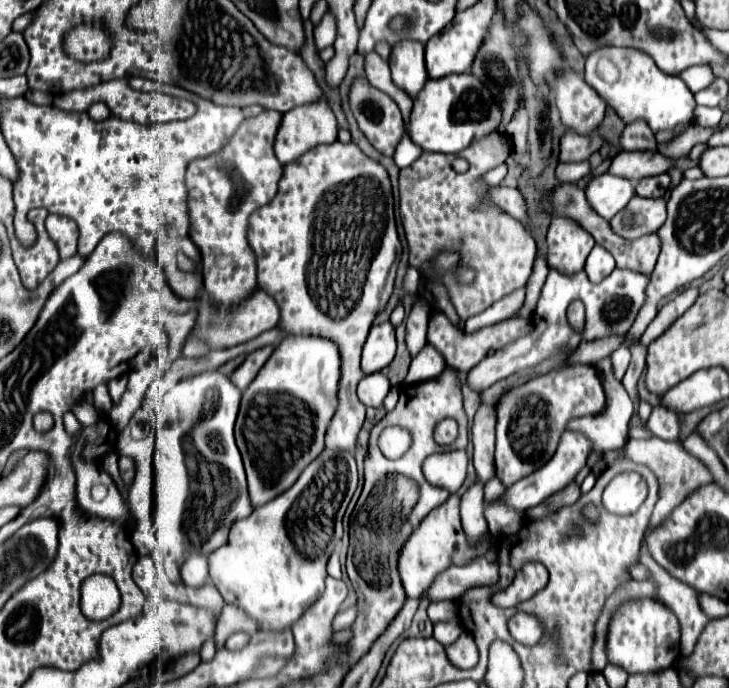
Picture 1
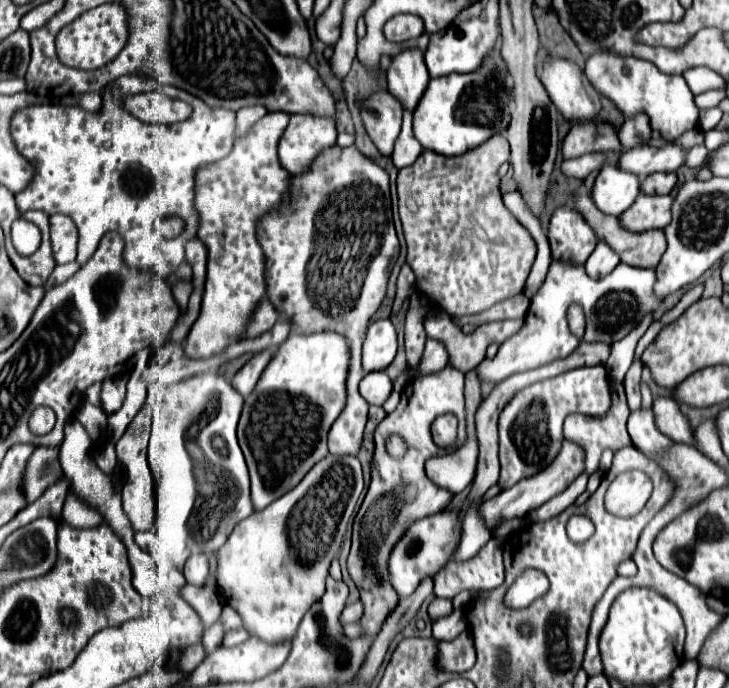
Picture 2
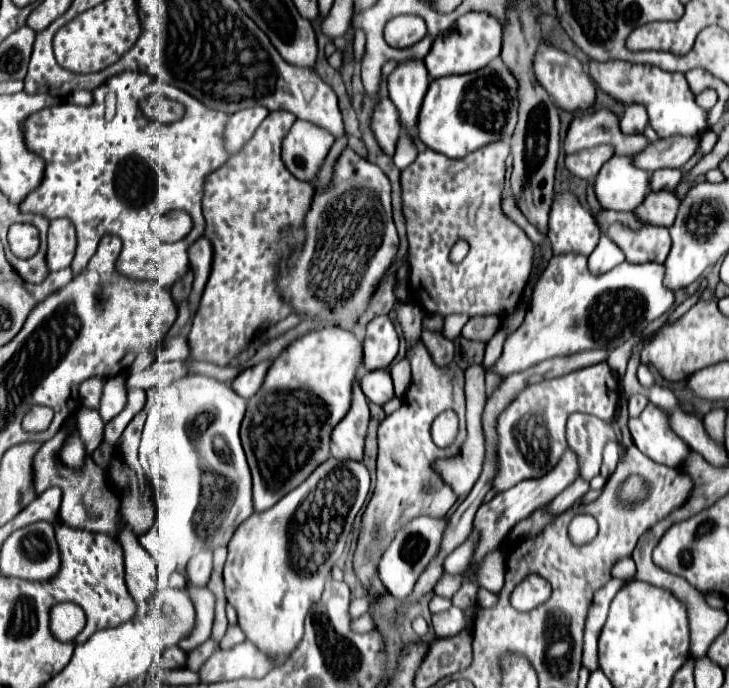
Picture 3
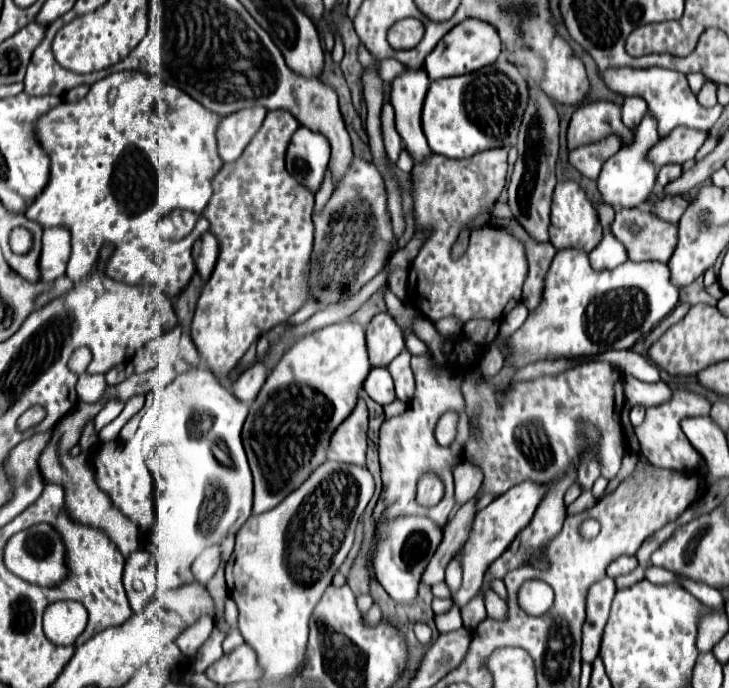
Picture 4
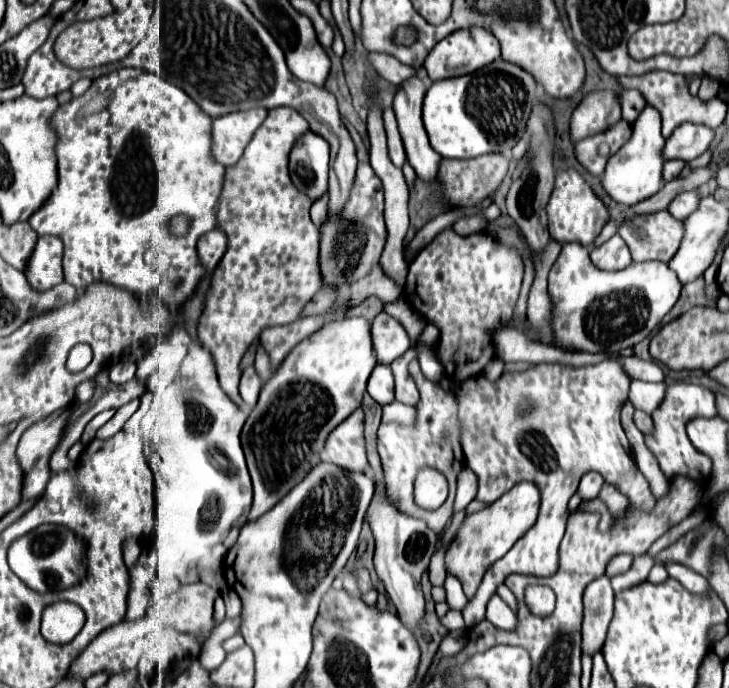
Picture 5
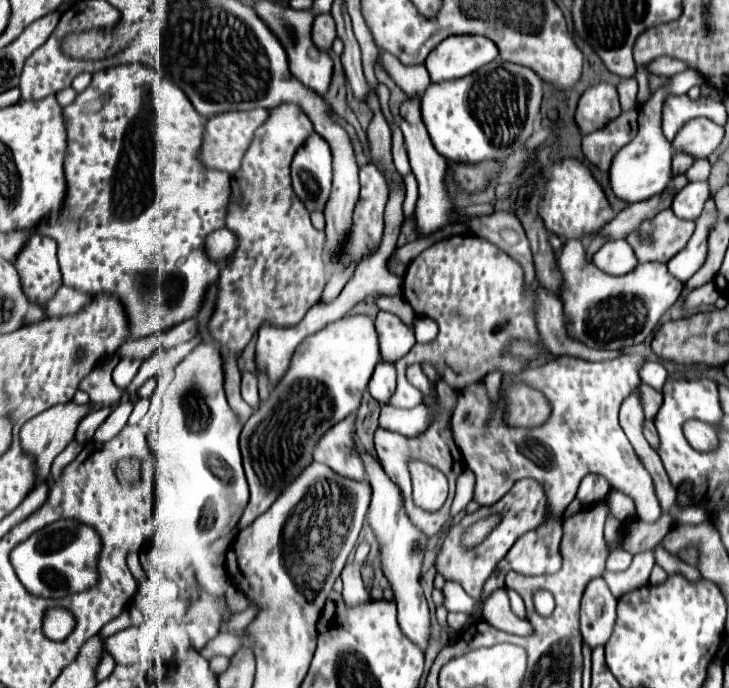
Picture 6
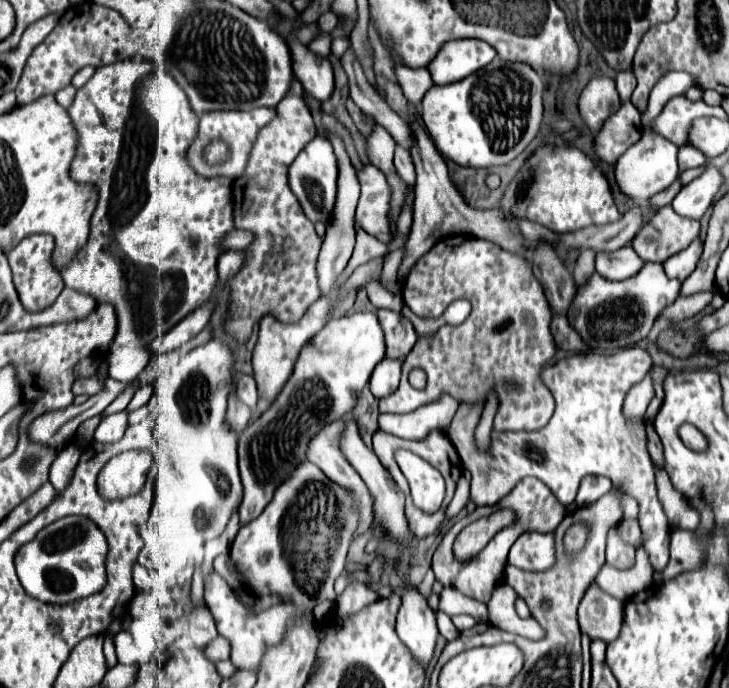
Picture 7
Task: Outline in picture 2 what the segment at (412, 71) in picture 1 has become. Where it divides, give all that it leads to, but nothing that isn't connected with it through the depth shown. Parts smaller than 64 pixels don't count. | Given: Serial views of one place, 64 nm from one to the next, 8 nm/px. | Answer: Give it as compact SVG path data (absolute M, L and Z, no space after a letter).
M408 48L392 56L392 64L388 68L388 92L398 98L404 108L416 108L428 86L428 80L430 76L422 50Z

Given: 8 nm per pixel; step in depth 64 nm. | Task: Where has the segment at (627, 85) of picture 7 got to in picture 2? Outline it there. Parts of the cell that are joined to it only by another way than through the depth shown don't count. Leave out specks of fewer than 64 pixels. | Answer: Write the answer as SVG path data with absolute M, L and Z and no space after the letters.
M638 114L634 118L628 118L622 128L618 130L618 138L622 148L634 148L634 146L644 146L650 140L650 124L648 124L648 116Z

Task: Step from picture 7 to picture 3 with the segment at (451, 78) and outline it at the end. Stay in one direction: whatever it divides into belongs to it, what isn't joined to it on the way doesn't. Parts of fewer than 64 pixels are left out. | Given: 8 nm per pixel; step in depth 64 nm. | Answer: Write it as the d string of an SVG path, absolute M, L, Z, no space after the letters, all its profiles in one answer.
M468 12L468 14L460 16L448 32L434 38L432 50L424 58L424 64L430 72L430 78L476 72L500 54L500 40L502 40L502 26L492 14L488 14L488 12Z

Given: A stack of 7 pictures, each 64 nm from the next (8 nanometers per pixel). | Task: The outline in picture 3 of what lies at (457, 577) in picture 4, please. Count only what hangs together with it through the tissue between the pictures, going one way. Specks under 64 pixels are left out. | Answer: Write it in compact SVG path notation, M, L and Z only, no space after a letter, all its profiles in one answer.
M472 528L472 532L470 532L470 536L466 538L466 542L464 544L460 544L452 554L448 554L448 558L444 560L444 570L446 572L450 572L450 574L462 574L466 568L468 568L468 564L470 564L470 560L472 560L472 552L474 552L474 548L476 548L476 544L478 544L478 532Z

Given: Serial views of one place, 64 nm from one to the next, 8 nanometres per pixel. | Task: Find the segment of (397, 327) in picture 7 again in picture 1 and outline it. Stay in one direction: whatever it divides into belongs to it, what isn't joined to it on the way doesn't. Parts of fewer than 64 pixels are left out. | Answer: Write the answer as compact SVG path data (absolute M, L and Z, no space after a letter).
M384 322L380 326L372 326L368 340L362 350L362 370L364 374L374 374L386 368L396 354L396 338L394 326Z

